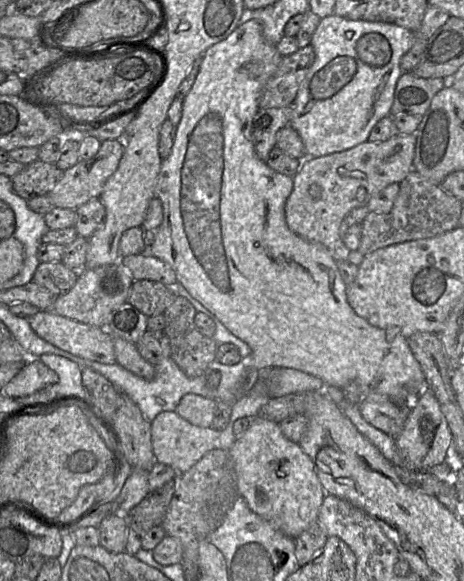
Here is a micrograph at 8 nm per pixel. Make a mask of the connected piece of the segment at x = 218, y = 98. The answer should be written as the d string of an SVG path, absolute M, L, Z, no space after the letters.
M255 19L249 20L241 25L239 25L227 38L224 40L220 41L219 43L214 44L210 48L206 50L203 56L203 61L201 63L199 72L196 76L196 79L194 81L194 84L189 91L189 93L186 95L185 99L183 100L182 103L182 118L176 127L176 136L175 136L175 141L171 150L171 153L169 156L165 159L162 160L161 163L161 169L158 174L158 177L156 179L155 187L154 187L154 194L155 197L158 197L161 202L162 202L162 207L163 207L163 220L160 226L155 230L155 240L150 245L149 247L146 247L145 250L141 253L142 255L153 255L164 262L168 263L173 270L176 273L177 281L178 284L182 285L183 288L187 289L187 291L194 297L196 300L198 300L204 307L206 307L208 310L210 310L217 318L218 320L235 336L246 342L250 348L251 348L251 354L244 358L244 363L245 367L247 367L247 370L250 368L256 368L259 371L261 370L268 370L271 368L275 367L286 367L286 368L292 368L298 371L302 371L304 373L307 373L309 375L315 376L317 378L320 378L324 383L326 387L337 387L342 389L345 385L352 381L359 381L365 385L367 385L370 388L370 391L375 393L375 394L380 394L380 395L385 395L387 396L390 400L397 404L410 404L412 401L412 398L416 398L421 391L424 390L426 387L426 378L424 375L424 372L421 368L421 365L415 358L407 338L405 338L404 335L399 333L396 335L396 337L392 341L388 341L386 337L386 330L380 329L378 327L372 326L369 324L365 319L362 317L358 316L350 304L348 303L347 300L347 295L346 295L346 290L347 290L347 285L344 283L342 280L342 277L340 275L340 272L337 267L337 261L334 258L334 255L322 244L319 243L312 243L309 242L302 237L298 236L294 232L292 232L285 220L285 203L289 195L291 194L293 190L293 177L289 177L287 175L283 175L281 173L277 173L274 170L272 170L265 161L262 161L256 154L255 148L251 139L251 132L252 132L252 123L255 115L259 111L259 99L261 92L267 83L267 81L273 76L273 74L276 72L280 62L282 60L282 55L279 54L276 46L269 44L263 37L262 35L262 25Z

